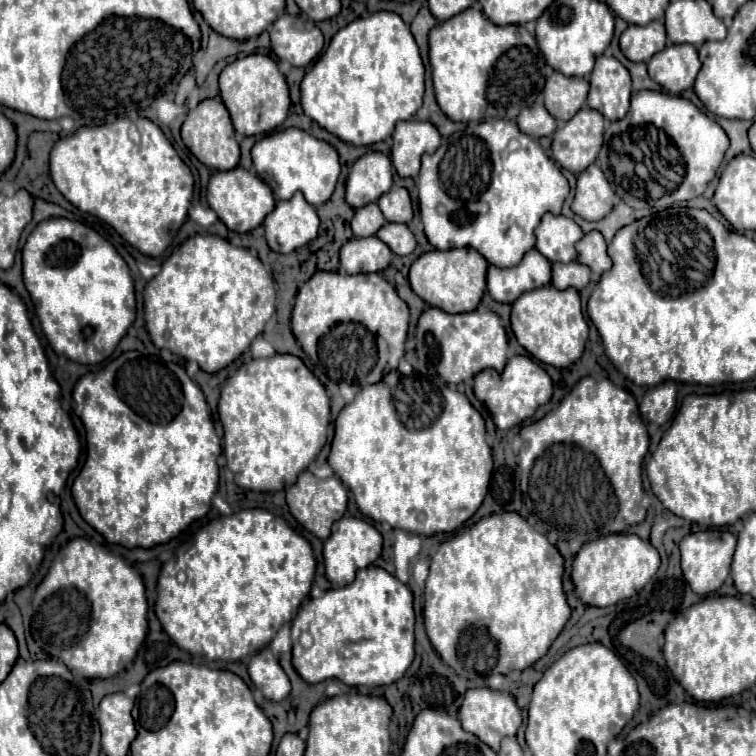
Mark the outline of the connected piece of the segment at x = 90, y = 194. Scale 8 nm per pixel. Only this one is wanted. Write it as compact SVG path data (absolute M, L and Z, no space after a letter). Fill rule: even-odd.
M138 118L136 124L130 120L118 120L114 124L78 128L72 136L54 144L50 152L50 176L70 204L110 224L128 244L150 258L160 256L186 222L194 188L190 168L180 160L162 130L148 118Z

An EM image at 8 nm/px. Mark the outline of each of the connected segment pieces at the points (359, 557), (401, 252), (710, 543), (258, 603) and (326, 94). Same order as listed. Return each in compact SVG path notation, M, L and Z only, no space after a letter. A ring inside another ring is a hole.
M344 516L332 526L330 538L324 542L324 566L326 566L326 578L336 586L346 586L354 580L356 572L374 564L376 558L382 552L382 536L380 532L354 516Z
M386 224L378 230L376 236L398 256L406 256L416 248L414 234L408 230L406 224Z
M704 530L696 534L688 534L680 542L682 554L682 572L686 582L696 594L716 592L724 580L730 576L733 554L736 548L736 536L728 530Z
M260 508L244 510L244 516L219 516L197 532L190 548L177 552L162 566L154 610L164 632L178 648L200 654L206 660L236 662L268 646L282 624L292 620L292 610L296 612L310 592L314 570L316 562L308 540L288 528L284 518ZM178 572L182 572L186 580L178 582Z
M376 12L340 28L326 52L318 58L300 84L300 104L304 114L320 128L352 146L370 146L392 136L396 122L410 120L422 106L424 64L410 28L394 12Z

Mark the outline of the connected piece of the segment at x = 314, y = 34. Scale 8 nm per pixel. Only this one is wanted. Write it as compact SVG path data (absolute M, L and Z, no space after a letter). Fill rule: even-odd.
M282 14L270 30L272 50L292 66L310 64L324 48L322 32L306 16Z

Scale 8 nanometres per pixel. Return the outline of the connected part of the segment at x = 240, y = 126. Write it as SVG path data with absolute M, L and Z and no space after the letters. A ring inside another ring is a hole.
M252 54L234 60L220 72L220 96L224 106L230 112L234 130L242 136L256 136L272 132L274 128L282 126L288 108L290 108L290 94L284 76L280 74L276 62L270 56Z

